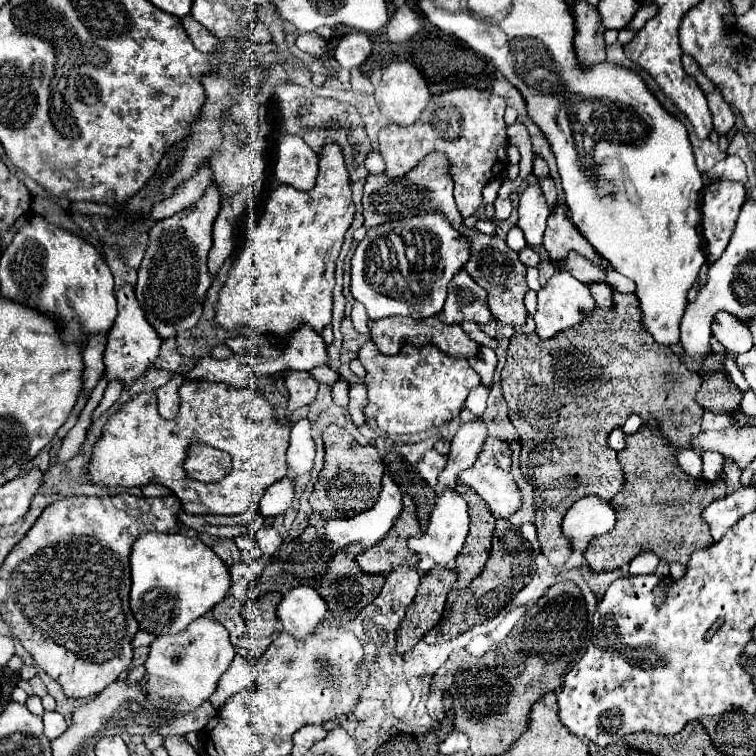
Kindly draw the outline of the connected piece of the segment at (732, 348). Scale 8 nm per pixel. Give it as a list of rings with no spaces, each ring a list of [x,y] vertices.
[[[717,312],[711,322],[711,330],[713,336],[717,336],[717,340],[727,348],[727,352],[735,356],[747,352],[753,346],[753,336],[749,328],[727,312]]]

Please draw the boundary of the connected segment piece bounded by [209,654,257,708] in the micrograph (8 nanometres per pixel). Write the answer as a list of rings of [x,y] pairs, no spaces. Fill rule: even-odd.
[[[235,656],[233,664],[229,666],[229,670],[221,676],[219,680],[219,688],[217,692],[209,698],[209,702],[213,704],[213,708],[221,708],[225,704],[225,700],[237,692],[249,690],[255,684],[255,668],[249,660],[245,660],[243,656]]]

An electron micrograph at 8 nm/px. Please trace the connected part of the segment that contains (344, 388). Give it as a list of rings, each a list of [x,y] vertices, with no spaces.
[[[339,380],[339,382],[333,386],[333,402],[335,402],[337,406],[347,406],[347,402],[349,402],[349,382]]]

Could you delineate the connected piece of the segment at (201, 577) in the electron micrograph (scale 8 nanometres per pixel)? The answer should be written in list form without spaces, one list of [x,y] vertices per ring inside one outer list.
[[[147,532],[139,536],[131,552],[131,610],[145,632],[155,636],[177,634],[193,620],[205,616],[231,588],[229,570],[223,560],[199,538],[181,534]]]

